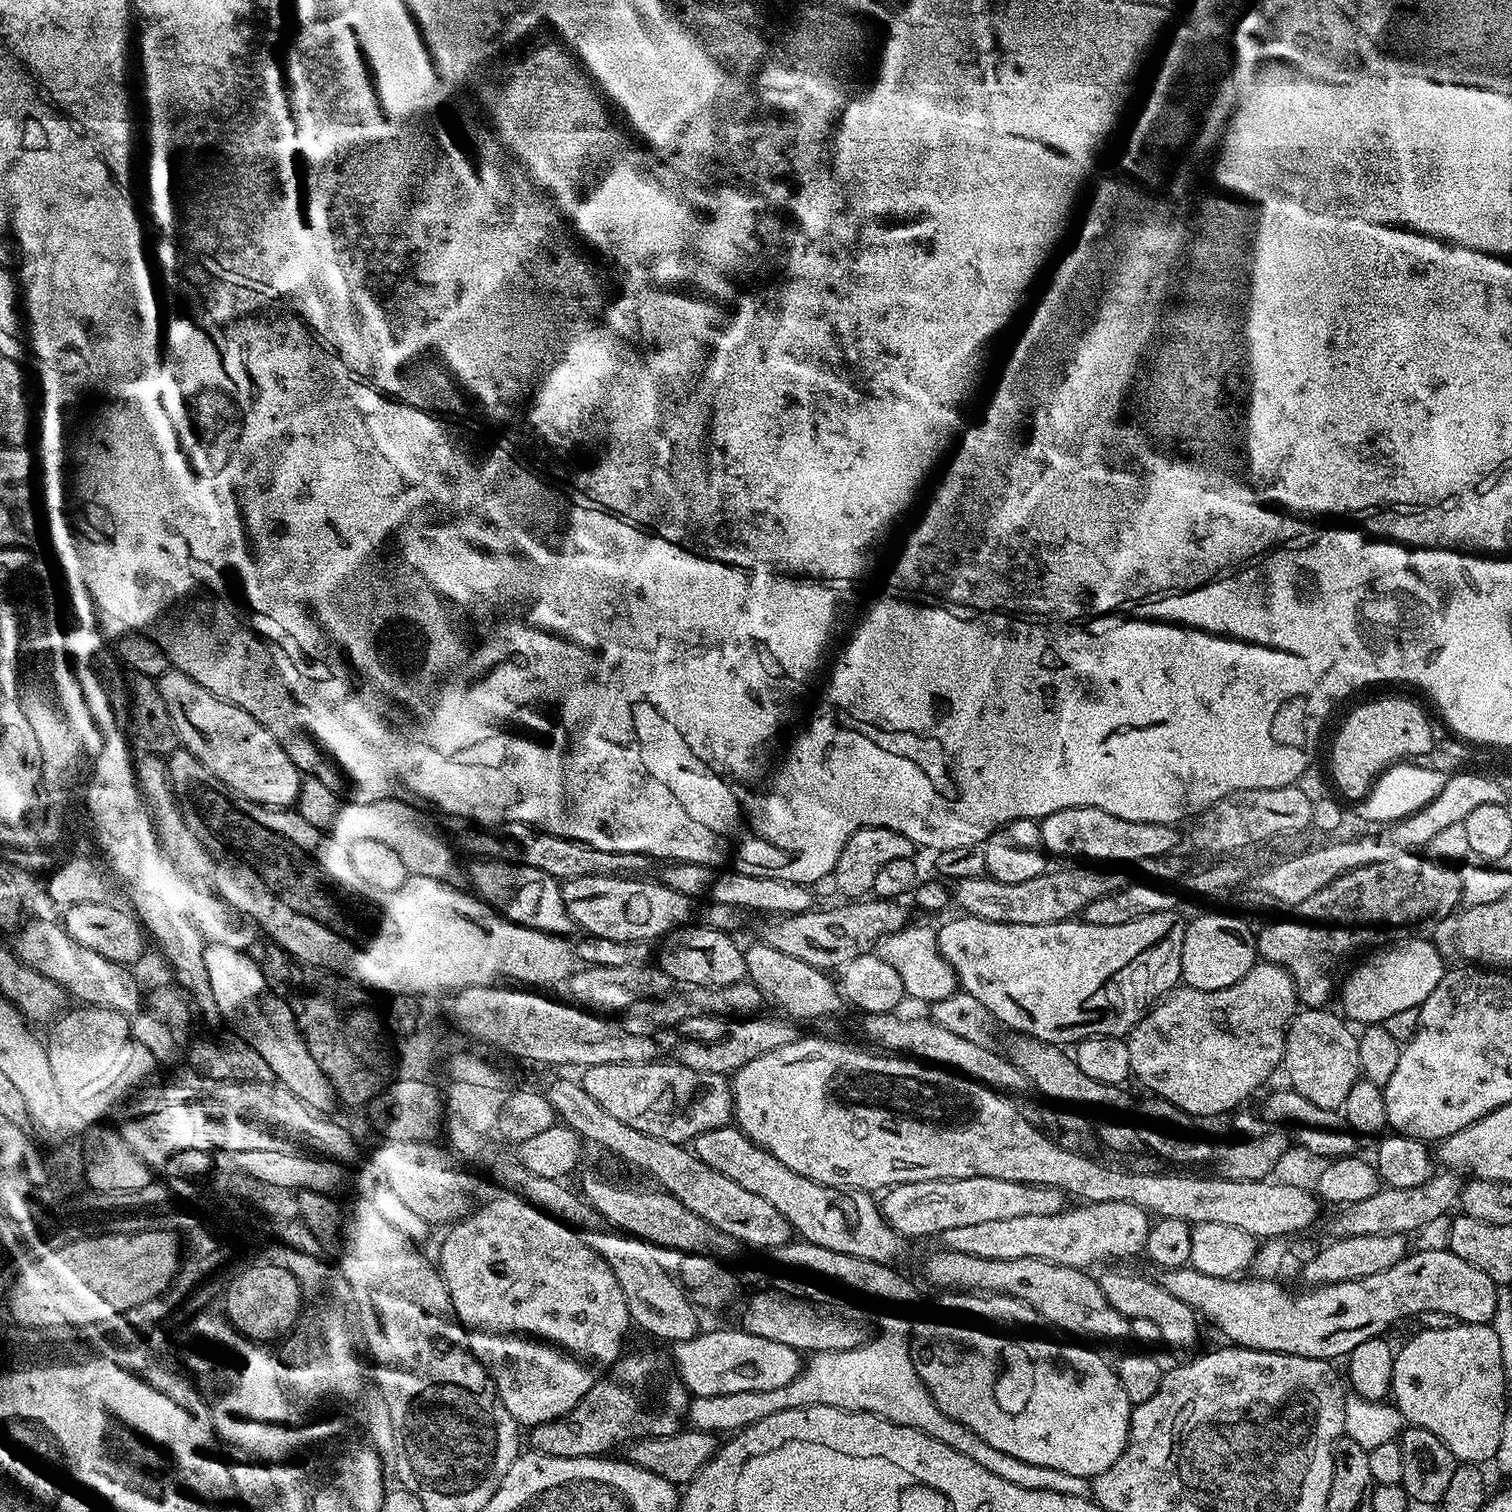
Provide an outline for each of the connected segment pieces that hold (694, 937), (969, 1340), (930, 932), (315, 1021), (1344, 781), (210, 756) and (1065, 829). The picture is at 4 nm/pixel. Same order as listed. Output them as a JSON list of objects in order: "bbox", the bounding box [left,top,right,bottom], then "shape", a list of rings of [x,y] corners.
[{"bbox":[658,926,748,988],"shape":[[[703,926],[678,928],[659,945],[658,966],[677,985],[693,988],[721,988],[739,984],[748,975],[744,961],[744,948],[736,945],[731,935]]]},{"bbox":[910,1290,1133,1478],"shape":[[[956,1290],[951,1294],[944,1294],[940,1300],[940,1313],[937,1316],[928,1316],[925,1320],[920,1320],[911,1325],[910,1328],[910,1354],[914,1362],[914,1370],[918,1374],[918,1378],[922,1378],[922,1382],[926,1386],[926,1390],[934,1398],[934,1402],[938,1406],[938,1410],[942,1410],[942,1414],[946,1414],[950,1418],[954,1418],[958,1422],[962,1422],[970,1430],[974,1430],[974,1434],[978,1434],[978,1438],[982,1438],[982,1442],[990,1442],[990,1446],[994,1446],[994,1450],[1002,1450],[1002,1454],[1010,1454],[1014,1458],[1018,1458],[1022,1462],[1030,1462],[1034,1466],[1050,1466],[1050,1470],[1063,1470],[1065,1474],[1078,1474],[1085,1478],[1094,1478],[1098,1474],[1102,1474],[1106,1470],[1110,1470],[1110,1466],[1114,1466],[1114,1462],[1118,1462],[1118,1458],[1122,1454],[1122,1450],[1126,1450],[1128,1445],[1128,1431],[1130,1430],[1130,1422],[1132,1421],[1133,1405],[1126,1398],[1126,1390],[1122,1390],[1122,1386],[1116,1377],[1116,1369],[1111,1363],[1107,1364],[1102,1357],[1096,1352],[1091,1352],[1091,1347],[1085,1346],[1080,1342],[1068,1342],[1072,1344],[1063,1344],[1060,1340],[1051,1340],[1048,1336],[1043,1336],[1042,1333],[1036,1332],[1036,1328],[1032,1323],[1038,1320],[1036,1311],[1033,1310],[1025,1302],[1025,1300],[1016,1300],[1012,1296],[997,1296],[995,1294],[977,1294],[967,1290]]]},{"bbox":[875,923,958,1006],"shape":[[[911,923],[902,930],[889,936],[883,936],[876,945],[875,955],[882,958],[882,962],[894,966],[898,976],[902,978],[904,991],[916,1000],[925,1000],[928,1006],[939,1000],[950,998],[958,991],[958,979],[954,966],[940,953],[940,944],[936,940],[937,929],[927,928],[924,924]]]},{"bbox":[298,972,394,1105],"shape":[[[309,972],[312,972],[308,976],[312,997],[298,1012],[298,1027],[308,1044],[308,1053],[322,1066],[343,1103],[345,1100],[348,1104],[367,1105],[375,1101],[394,1076],[394,1056],[391,1051],[388,1053],[388,1044],[384,1041],[386,1028],[381,1013],[380,1016],[376,1013],[375,1006],[368,1001],[369,993],[355,980],[339,972]]]},{"bbox":[1330,696,1434,802],"shape":[[[1388,696],[1385,700],[1372,700],[1369,704],[1360,704],[1344,721],[1340,724],[1340,729],[1336,732],[1336,737],[1332,740],[1332,772],[1330,768],[1330,780],[1334,785],[1335,791],[1336,788],[1341,792],[1339,795],[1343,797],[1345,801],[1352,800],[1351,802],[1359,802],[1364,799],[1364,796],[1371,790],[1375,782],[1381,776],[1381,773],[1387,771],[1388,768],[1391,768],[1392,765],[1397,762],[1407,761],[1409,758],[1420,758],[1416,756],[1424,756],[1428,751],[1432,752],[1434,748],[1434,741],[1431,738],[1431,719],[1429,714],[1423,712],[1418,705],[1415,704],[1412,700],[1403,700],[1400,696]]]},{"bbox":[155,667,302,809],"shape":[[[169,667],[167,672],[155,677],[155,682],[158,694],[162,694],[162,702],[166,702],[166,714],[170,714],[170,722],[176,732],[177,741],[187,752],[194,754],[194,758],[198,758],[198,762],[202,762],[202,766],[206,766],[206,770],[214,774],[214,778],[218,778],[230,790],[264,804],[267,808],[291,809],[295,805],[296,799],[300,796],[302,773],[294,766],[290,754],[282,750],[274,734],[270,734],[270,730],[262,726],[262,722],[250,718],[246,710],[210,694],[206,686],[198,686],[194,678],[182,674],[177,668]]]},{"bbox":[1039,808,1180,864],"shape":[[[1067,808],[1058,810],[1054,814],[1044,817],[1039,821],[1040,833],[1044,836],[1044,851],[1049,857],[1061,856],[1068,862],[1096,862],[1092,860],[1113,860],[1116,864],[1132,864],[1154,858],[1155,856],[1167,856],[1172,848],[1179,842],[1180,836],[1177,829],[1171,824],[1159,824],[1158,822],[1126,822],[1126,818],[1114,818],[1114,814],[1106,814],[1106,810],[1097,808]]]}]

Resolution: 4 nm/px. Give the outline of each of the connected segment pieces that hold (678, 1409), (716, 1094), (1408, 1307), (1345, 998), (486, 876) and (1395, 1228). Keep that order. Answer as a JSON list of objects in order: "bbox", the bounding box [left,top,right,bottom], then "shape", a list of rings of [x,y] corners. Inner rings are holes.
[{"bbox":[526,1352,688,1458],"shape":[[[632,1352],[621,1355],[620,1359],[600,1377],[584,1397],[566,1416],[559,1416],[550,1422],[531,1425],[526,1444],[531,1451],[541,1452],[554,1458],[582,1458],[583,1456],[603,1457],[611,1448],[627,1446],[633,1440],[649,1440],[652,1436],[669,1436],[681,1431],[688,1418],[688,1387],[680,1380],[675,1363],[665,1352]]]},{"bbox":[578,1064,733,1146],"shape":[[[603,1064],[583,1069],[578,1083],[599,1102],[613,1118],[626,1122],[626,1126],[634,1130],[642,1130],[642,1134],[650,1134],[650,1138],[662,1138],[666,1142],[674,1142],[681,1146],[687,1145],[698,1134],[706,1130],[729,1127],[733,1119],[732,1086],[728,1076],[722,1074],[702,1074],[690,1070],[684,1064]]]},{"bbox":[1158,1248,1498,1362],"shape":[[[1428,1248],[1425,1252],[1413,1251],[1402,1262],[1390,1266],[1390,1270],[1382,1270],[1382,1274],[1370,1274],[1366,1278],[1343,1280],[1337,1284],[1312,1286],[1304,1290],[1308,1292],[1292,1293],[1290,1289],[1283,1288],[1279,1284],[1281,1281],[1276,1278],[1244,1280],[1248,1278],[1211,1276],[1202,1274],[1191,1266],[1163,1269],[1159,1273],[1158,1283],[1170,1290],[1174,1298],[1186,1302],[1186,1306],[1190,1306],[1201,1317],[1209,1316],[1220,1327],[1221,1334],[1228,1339],[1225,1341],[1233,1345],[1332,1362],[1335,1361],[1335,1356],[1347,1357],[1354,1346],[1362,1346],[1362,1342],[1383,1337],[1384,1331],[1391,1324],[1398,1323],[1403,1316],[1416,1318],[1420,1312],[1440,1310],[1454,1314],[1462,1324],[1491,1322],[1498,1306],[1498,1286],[1492,1281],[1490,1274],[1482,1274],[1478,1266],[1470,1266],[1470,1262],[1458,1258],[1458,1254],[1440,1248]]]},{"bbox":[1338,940,1445,1026],"shape":[[[1404,940],[1401,944],[1392,944],[1389,948],[1384,948],[1381,952],[1374,953],[1369,960],[1362,961],[1345,980],[1342,980],[1342,987],[1338,992],[1338,1000],[1340,996],[1340,1004],[1344,1007],[1342,1009],[1343,1015],[1357,1025],[1360,1023],[1360,1026],[1383,1024],[1384,1020],[1392,1017],[1397,1010],[1419,1008],[1424,999],[1432,993],[1434,986],[1438,986],[1438,982],[1442,982],[1445,971],[1444,960],[1440,957],[1439,950],[1430,941]]]},{"bbox":[466,858,574,937],"shape":[[[476,858],[471,862],[473,864],[466,868],[466,876],[467,879],[468,876],[472,879],[473,886],[471,885],[471,887],[474,889],[475,895],[479,896],[491,908],[496,909],[505,920],[513,920],[515,924],[521,924],[523,928],[533,928],[553,936],[567,937],[568,931],[573,931],[574,923],[566,910],[566,902],[562,902],[561,881],[555,880],[553,876],[534,866],[510,864],[504,858]]]},{"bbox":[1328,1170,1462,1236],"shape":[[[1436,1170],[1432,1177],[1422,1186],[1406,1186],[1390,1188],[1382,1186],[1370,1198],[1362,1198],[1362,1202],[1343,1205],[1337,1216],[1328,1220],[1328,1236],[1361,1236],[1362,1234],[1413,1234],[1419,1228],[1447,1217],[1460,1203],[1460,1186],[1462,1176],[1456,1170]],[[1451,1208],[1453,1208],[1451,1210]],[[1448,1212],[1448,1213],[1447,1213]]]}]

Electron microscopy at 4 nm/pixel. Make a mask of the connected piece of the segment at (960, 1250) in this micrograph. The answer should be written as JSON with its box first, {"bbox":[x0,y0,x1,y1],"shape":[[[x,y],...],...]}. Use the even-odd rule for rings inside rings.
{"bbox":[938,1202,1149,1269],"shape":[[[1098,1202],[1097,1204],[1081,1203],[1080,1208],[1067,1207],[1058,1214],[1026,1214],[1019,1218],[1005,1218],[994,1222],[982,1222],[975,1226],[954,1226],[954,1230],[946,1230],[938,1237],[939,1247],[958,1254],[974,1254],[974,1258],[990,1258],[991,1260],[1009,1261],[1010,1258],[1038,1258],[1046,1262],[1054,1262],[1058,1266],[1091,1269],[1091,1264],[1099,1260],[1118,1256],[1136,1256],[1144,1252],[1148,1229],[1149,1213],[1130,1202]]]}

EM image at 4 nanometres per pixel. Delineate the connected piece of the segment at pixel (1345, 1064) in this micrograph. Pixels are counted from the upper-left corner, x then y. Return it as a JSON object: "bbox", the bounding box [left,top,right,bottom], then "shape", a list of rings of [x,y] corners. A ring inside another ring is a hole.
{"bbox":[1283,1007,1361,1110],"shape":[[[1301,1007],[1288,1024],[1284,1043],[1283,1071],[1288,1071],[1291,1091],[1302,1094],[1321,1110],[1343,1109],[1346,1096],[1356,1080],[1361,1079],[1358,1062],[1358,1036],[1343,1015],[1328,1012],[1327,1007]]]}

